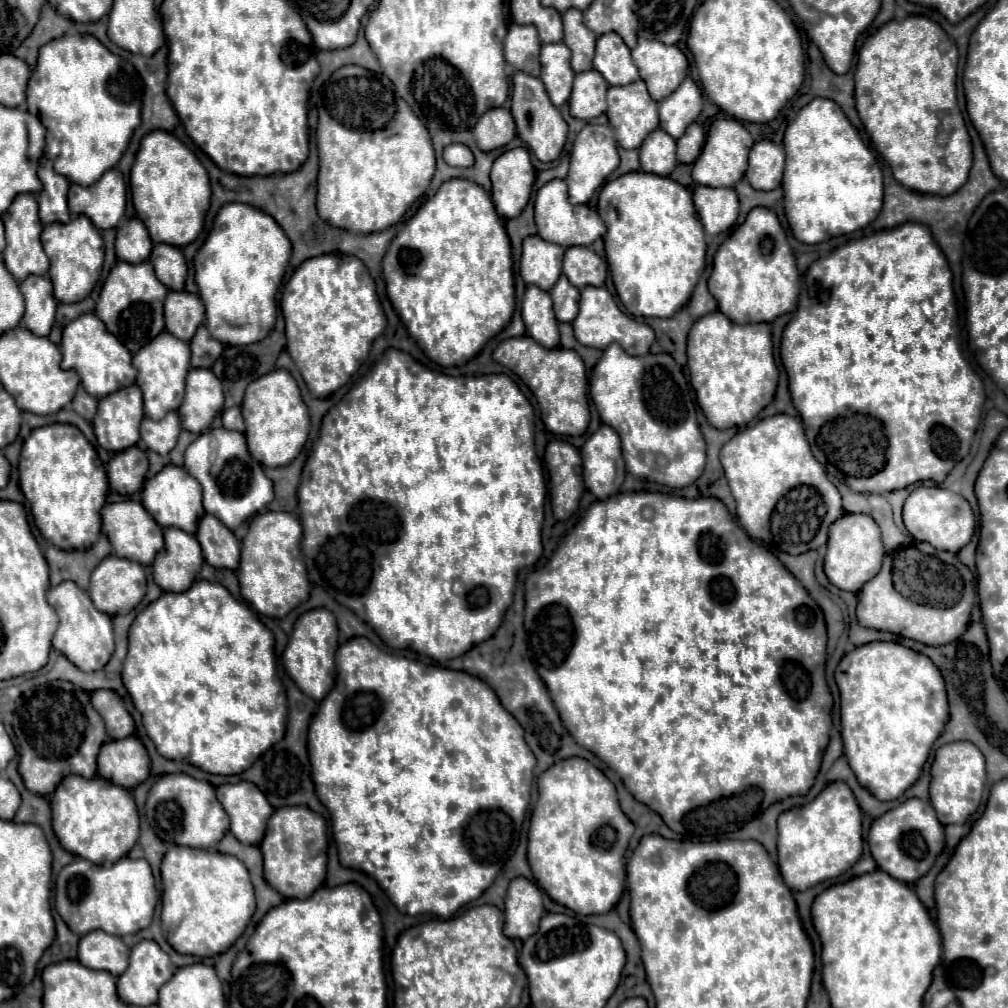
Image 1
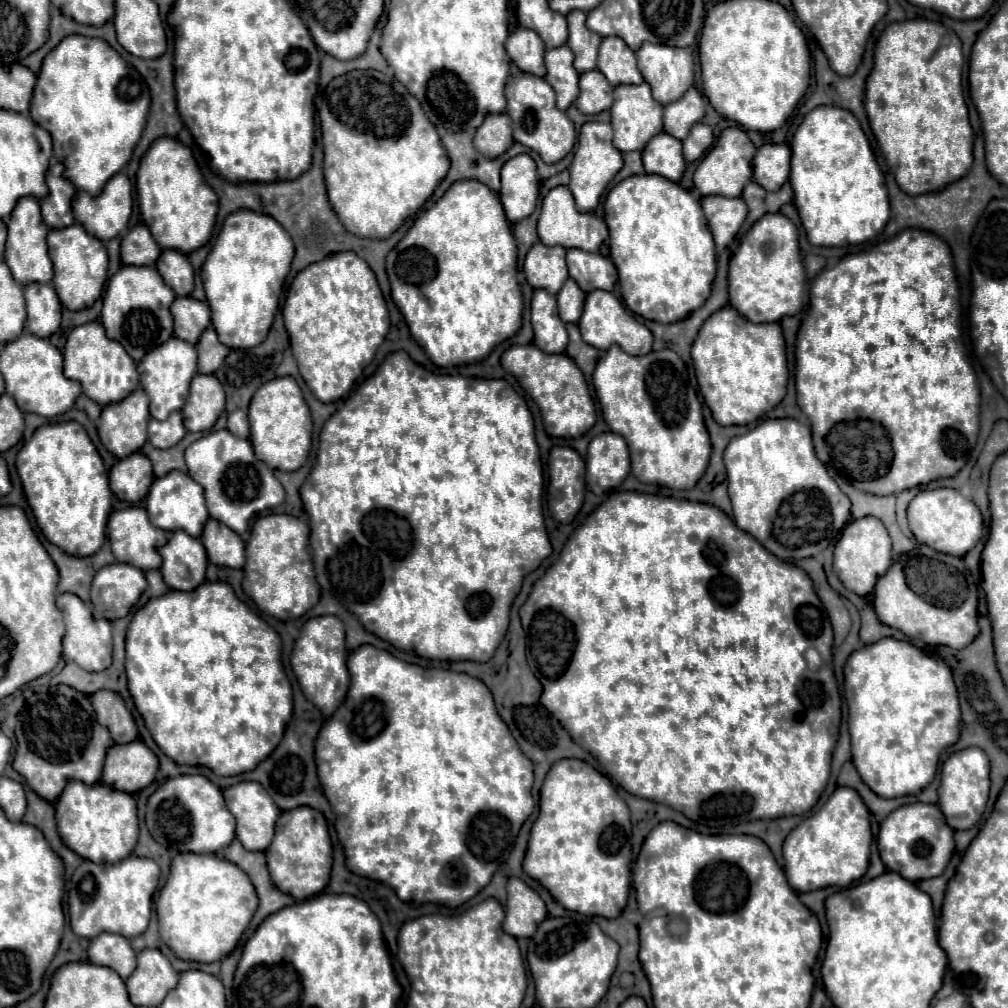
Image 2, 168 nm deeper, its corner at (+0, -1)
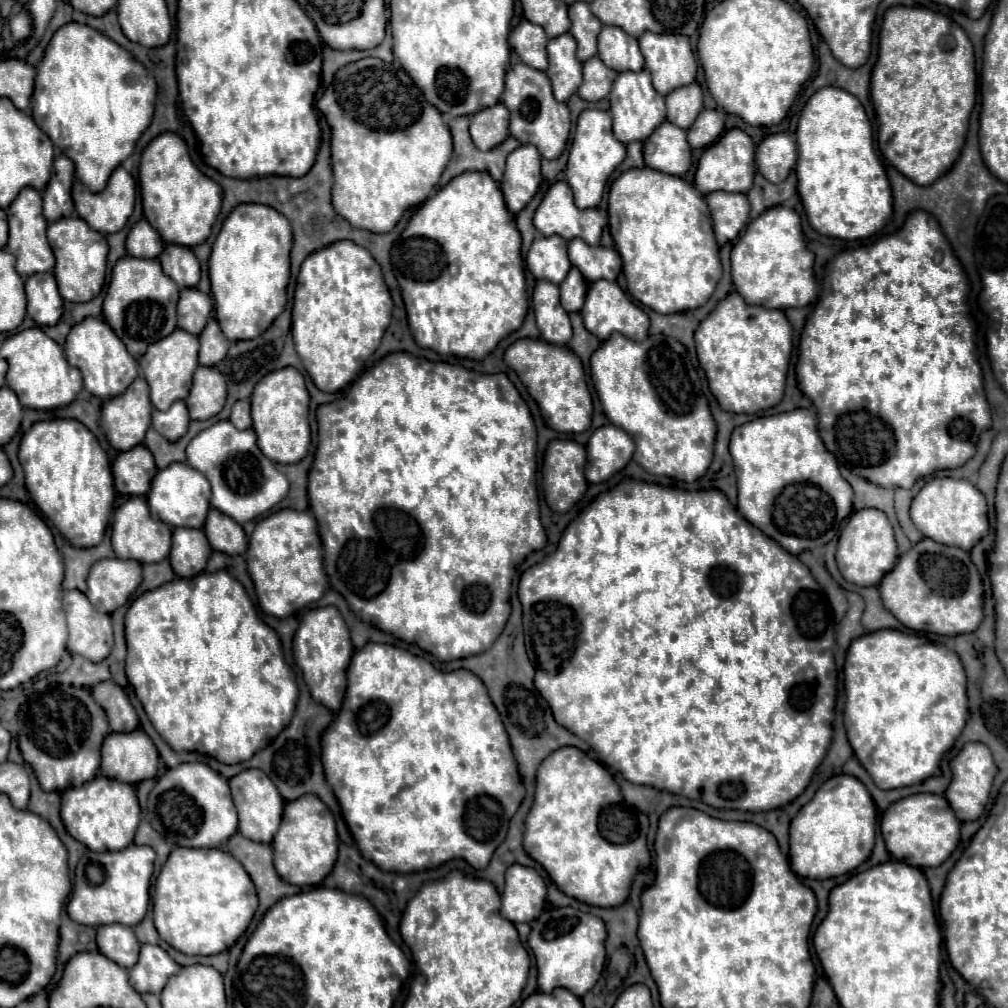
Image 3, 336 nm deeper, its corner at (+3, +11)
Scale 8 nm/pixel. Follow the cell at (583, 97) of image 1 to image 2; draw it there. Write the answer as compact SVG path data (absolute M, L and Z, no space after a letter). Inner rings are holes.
M586 71L580 75L580 97L576 99L576 107L584 115L596 115L612 105L612 85L608 79L598 71Z

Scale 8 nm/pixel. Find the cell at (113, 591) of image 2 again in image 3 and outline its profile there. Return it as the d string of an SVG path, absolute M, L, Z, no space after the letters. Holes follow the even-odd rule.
M101 559L89 571L87 599L101 613L113 613L117 607L127 603L139 583L141 563L135 559Z

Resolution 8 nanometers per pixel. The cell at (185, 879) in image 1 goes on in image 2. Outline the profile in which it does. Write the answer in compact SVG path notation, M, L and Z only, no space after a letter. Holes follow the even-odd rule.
M176 855L170 865L170 877L160 891L160 897L156 901L156 915L158 915L158 931L160 939L176 953L176 957L184 961L196 961L196 963L214 963L224 959L232 953L232 949L238 945L242 933L250 925L250 919L258 907L256 891L234 863L228 863L226 859L220 859L216 855Z

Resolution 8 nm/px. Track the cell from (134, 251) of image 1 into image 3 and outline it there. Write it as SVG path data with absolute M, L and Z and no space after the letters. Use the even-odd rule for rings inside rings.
M147 219L137 221L127 235L127 253L133 257L155 259L155 257L159 257L163 247L165 247L163 239L157 235L157 231L153 231L153 227L147 223ZM155 241L157 241L157 249L155 249Z

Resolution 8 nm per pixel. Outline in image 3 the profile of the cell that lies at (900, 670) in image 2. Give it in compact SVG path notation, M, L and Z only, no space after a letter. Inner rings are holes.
M881 629L881 631L865 633L865 635L857 637L849 645L843 673L845 673L845 695L847 695L847 703L845 703L845 729L847 729L847 737L849 737L849 743L851 743L853 751L855 751L855 757L867 769L867 773L873 777L875 785L879 789L897 789L897 787L917 785L917 783L925 781L931 775L939 775L939 761L941 761L943 753L953 747L955 739L961 735L961 729L965 727L965 721L969 717L967 695L965 695L967 681L965 681L965 671L963 671L963 665L961 665L957 653L953 653L943 643L931 643L931 641L927 641L921 635L903 635L897 629Z

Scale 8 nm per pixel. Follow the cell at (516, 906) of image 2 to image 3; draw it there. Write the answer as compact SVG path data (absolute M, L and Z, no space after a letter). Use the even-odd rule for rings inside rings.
M511 865L505 871L505 891L501 915L511 923L531 923L545 905L545 883L541 875L523 865Z

